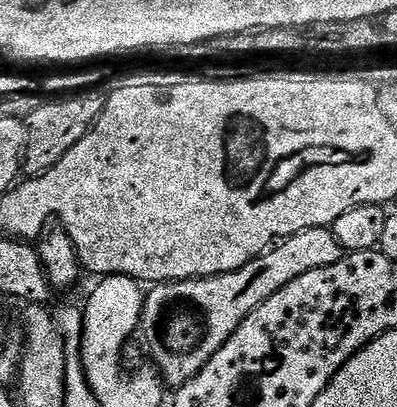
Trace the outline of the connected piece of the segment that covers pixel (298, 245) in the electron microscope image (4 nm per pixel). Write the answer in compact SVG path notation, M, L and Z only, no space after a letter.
M319 226L290 235L234 272L153 285L144 299L142 335L148 341L149 352L161 366L159 369L165 383L179 388L186 380L202 372L214 352L234 336L240 322L246 320L254 308L306 272L338 264L345 253L331 229Z

